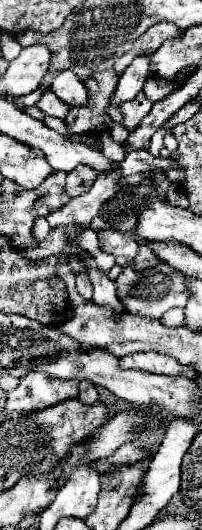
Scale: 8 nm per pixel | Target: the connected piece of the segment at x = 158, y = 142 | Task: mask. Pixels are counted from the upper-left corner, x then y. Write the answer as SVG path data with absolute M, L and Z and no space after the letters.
M162 126L162 128L158 128L156 130L156 134L152 136L152 140L150 140L150 148L148 148L148 152L152 154L152 156L160 156L160 150L162 150L162 140L164 140L164 134L166 132L170 132L170 128L168 126Z

